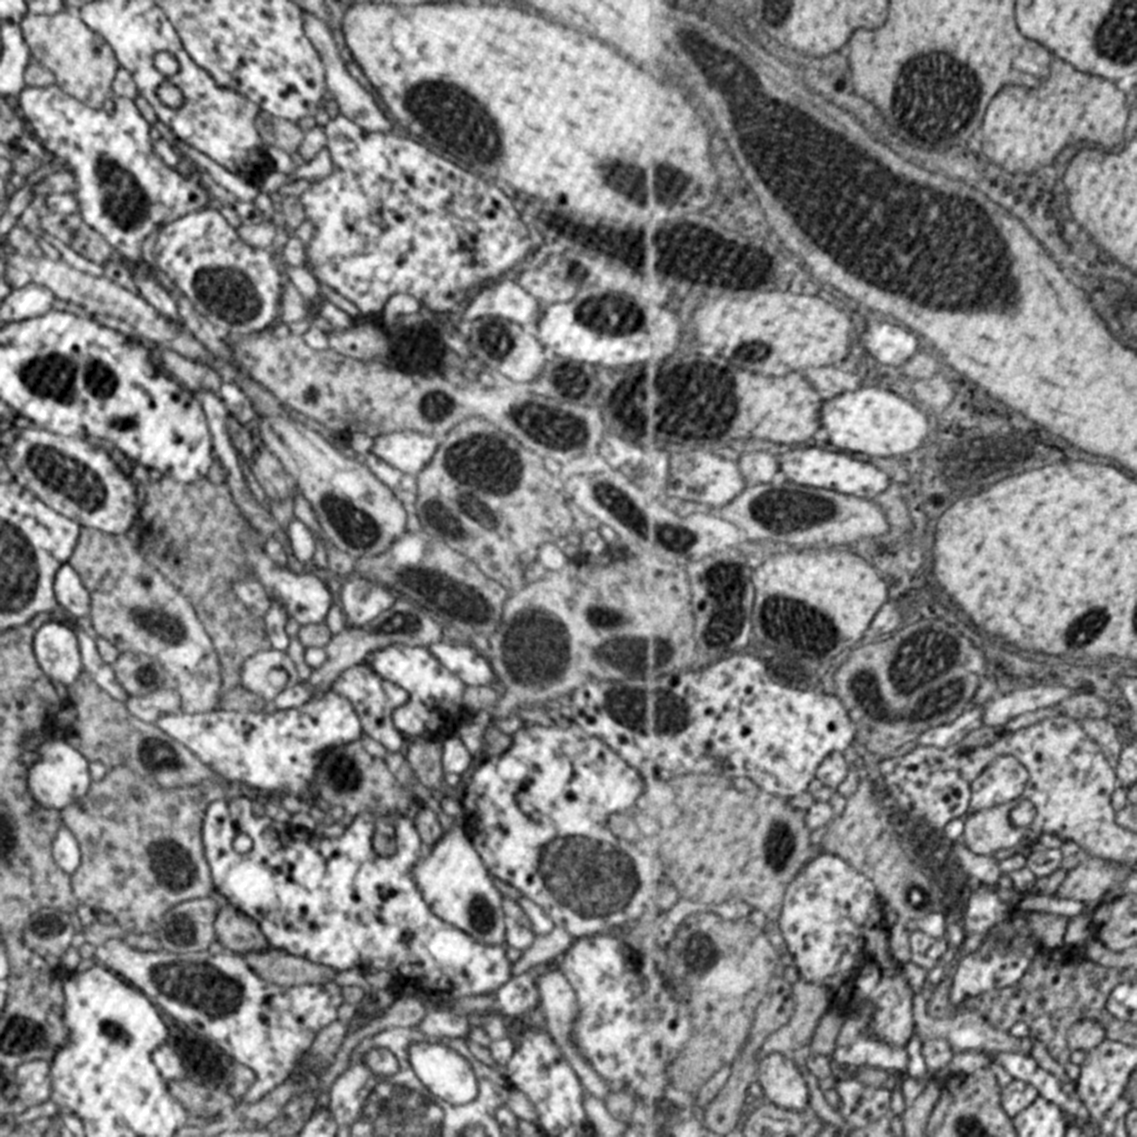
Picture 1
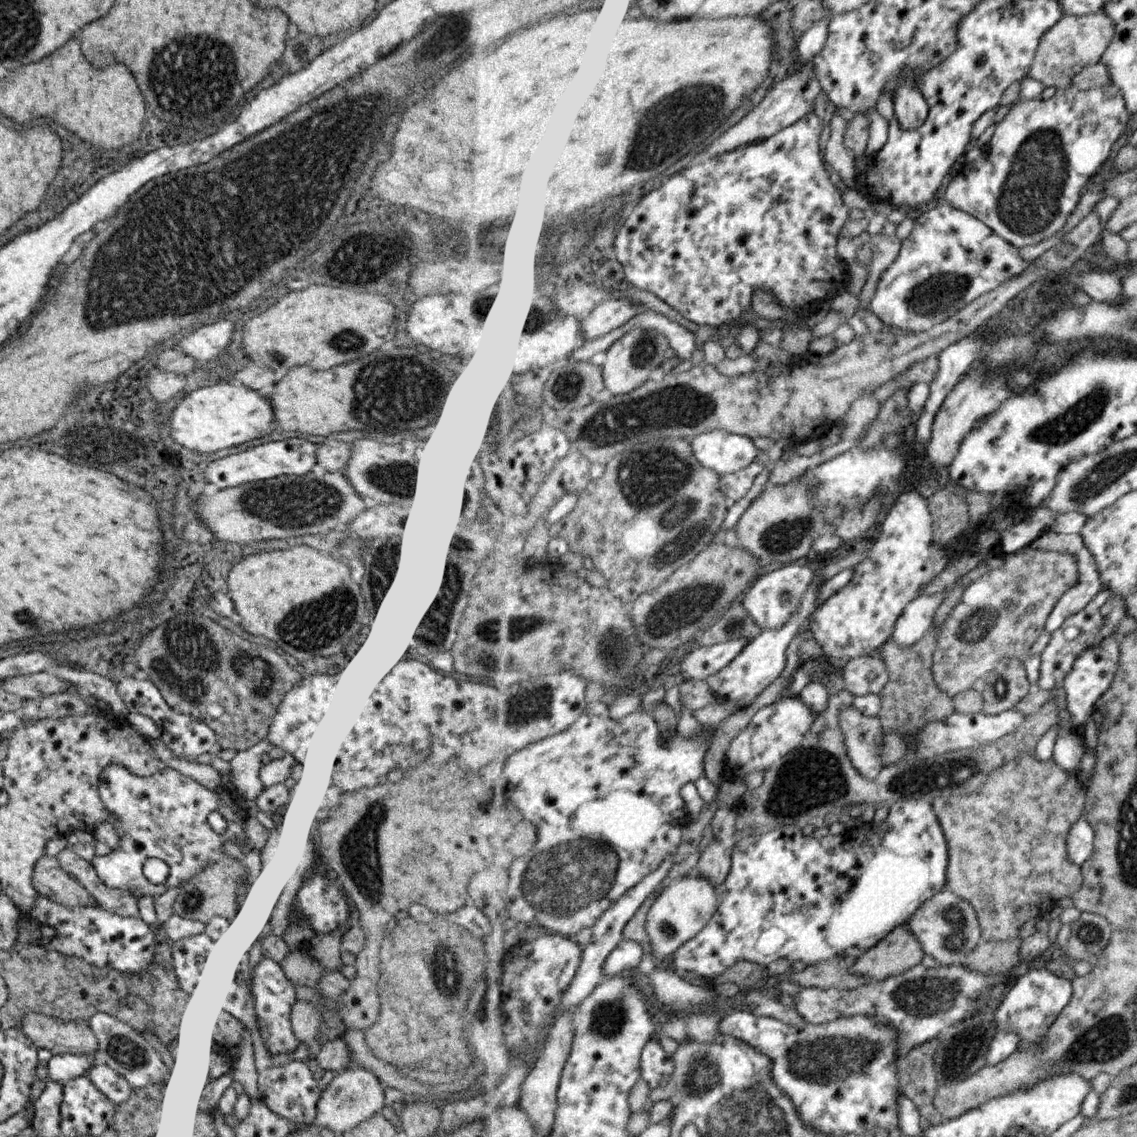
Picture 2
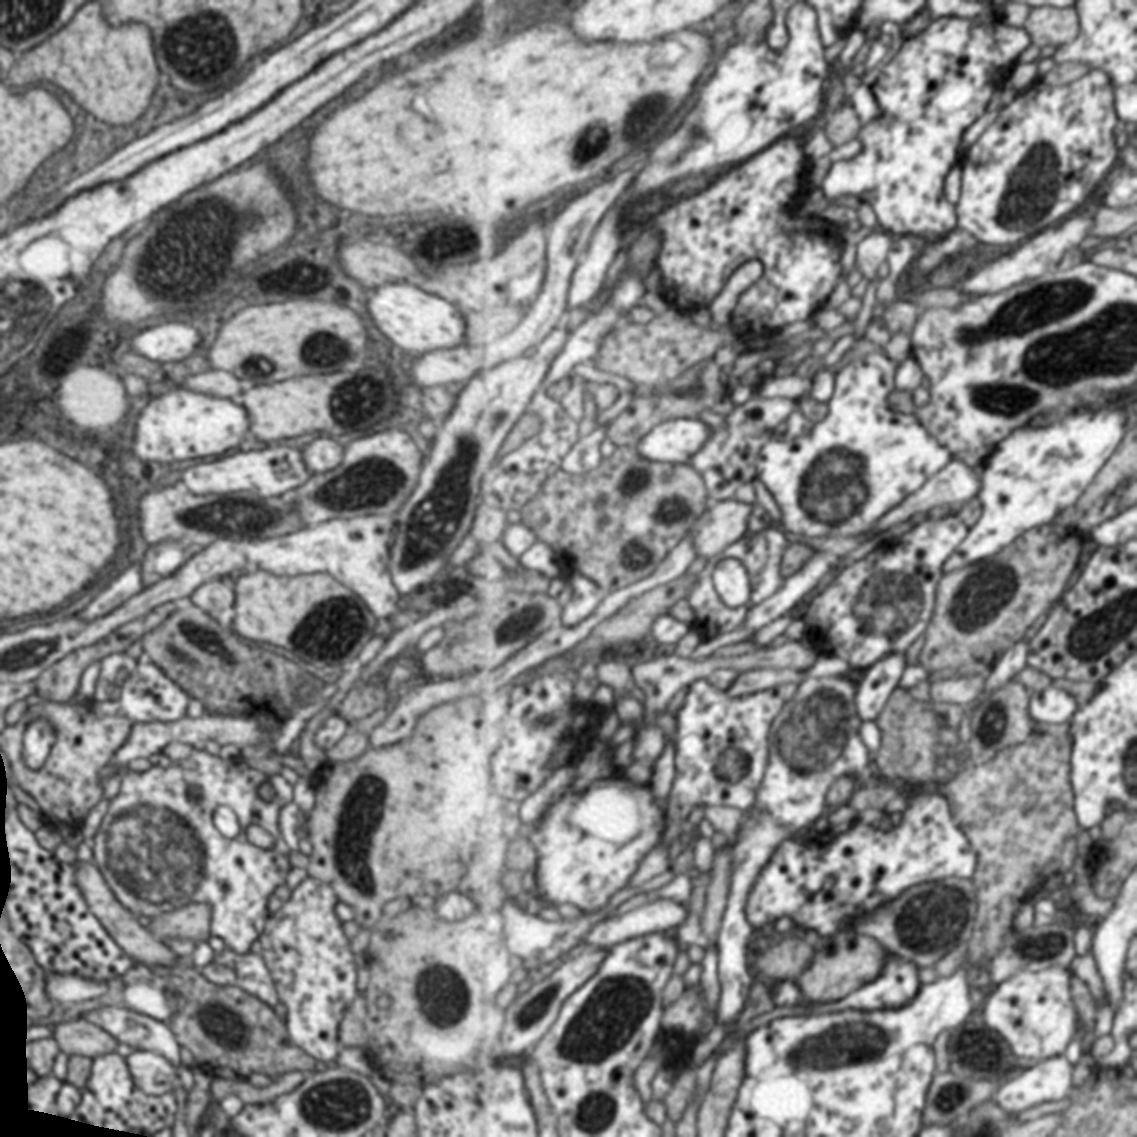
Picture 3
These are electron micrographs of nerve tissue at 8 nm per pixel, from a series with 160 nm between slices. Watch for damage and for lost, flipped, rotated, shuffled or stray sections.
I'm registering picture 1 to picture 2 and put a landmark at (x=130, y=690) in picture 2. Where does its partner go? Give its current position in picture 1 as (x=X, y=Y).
(x=995, y=694)

